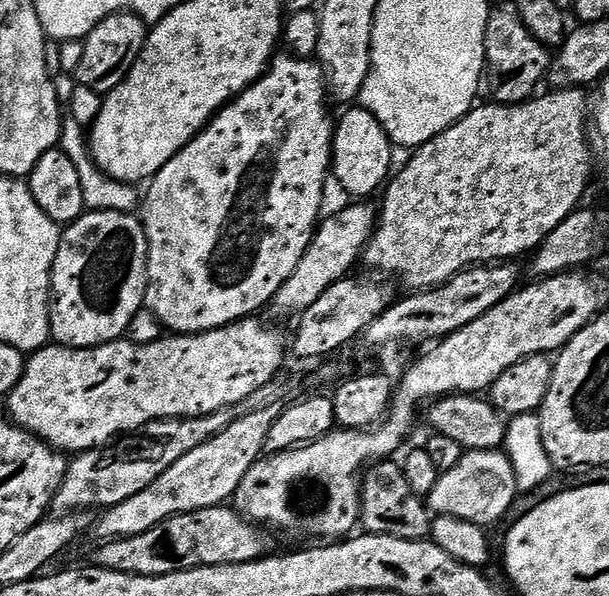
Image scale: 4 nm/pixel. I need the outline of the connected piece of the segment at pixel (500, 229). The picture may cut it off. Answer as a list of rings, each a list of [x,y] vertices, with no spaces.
[[[578,87],[554,89],[549,92],[543,97],[538,95],[531,100],[523,101],[520,105],[479,104],[452,127],[448,127],[428,143],[413,150],[409,154],[410,162],[399,171],[398,178],[396,178],[396,173],[393,180],[385,186],[386,198],[382,201],[382,209],[380,205],[380,212],[376,217],[376,228],[373,237],[370,238],[370,244],[366,246],[364,261],[382,273],[395,273],[400,280],[406,281],[410,286],[408,288],[421,291],[444,284],[462,269],[469,269],[471,265],[506,263],[511,259],[518,259],[514,257],[520,256],[521,253],[533,254],[542,244],[542,240],[552,231],[556,231],[556,227],[560,227],[560,223],[564,223],[564,219],[568,219],[568,215],[583,204],[582,196],[585,195],[586,184],[590,181],[590,145],[586,142],[588,101],[586,105],[586,97],[582,94],[585,92]]]

